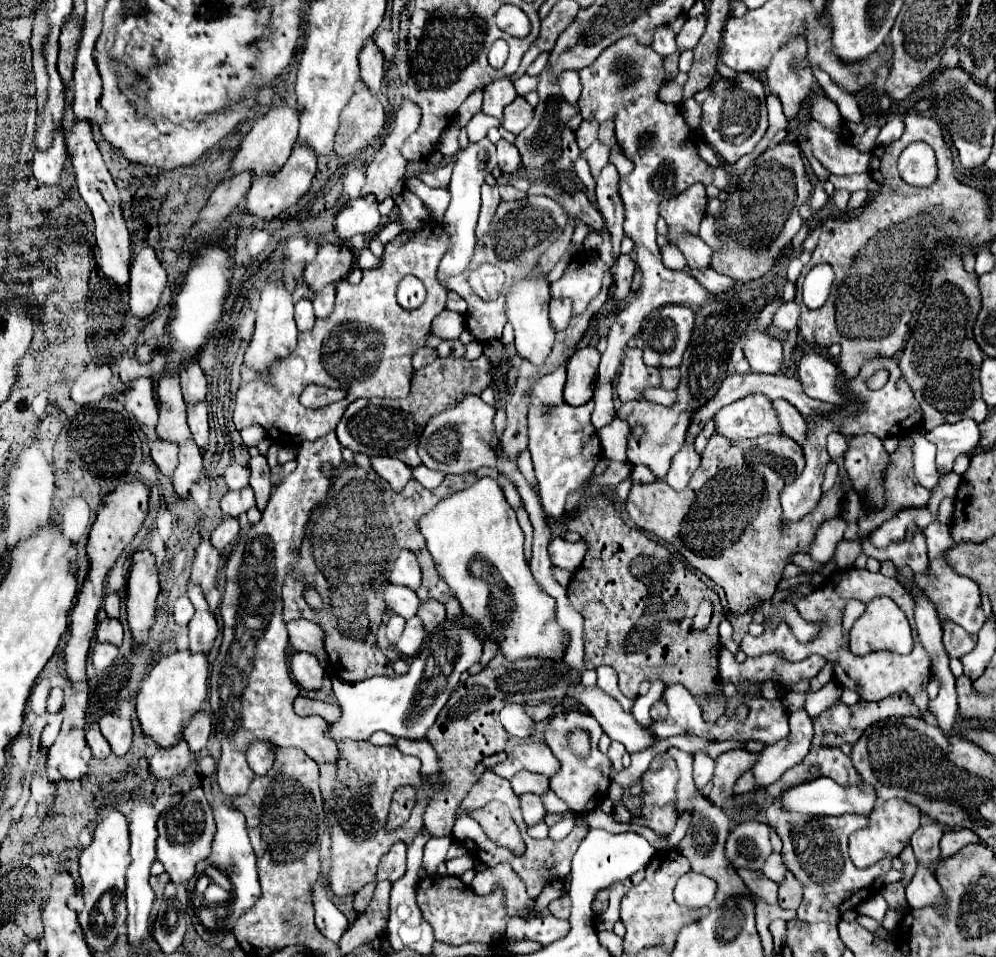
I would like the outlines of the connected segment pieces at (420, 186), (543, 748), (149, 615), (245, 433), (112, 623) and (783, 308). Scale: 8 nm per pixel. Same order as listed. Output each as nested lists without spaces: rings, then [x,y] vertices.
[[[412,177],[412,179],[406,181],[406,189],[412,191],[414,195],[418,195],[418,197],[424,201],[426,209],[430,211],[430,219],[432,219],[432,221],[442,223],[444,211],[446,211],[448,203],[450,203],[450,193],[448,193],[448,189],[430,189],[430,187],[426,187],[426,185],[424,185],[420,179],[416,179],[416,177]]]
[[[522,743],[520,747],[514,747],[508,753],[508,761],[510,763],[500,763],[494,769],[494,773],[506,779],[510,779],[518,771],[534,771],[552,777],[560,767],[558,759],[554,757],[546,743]]]
[[[136,551],[132,557],[132,571],[126,585],[126,611],[128,623],[136,643],[148,639],[148,631],[154,623],[156,597],[160,591],[158,569],[150,551]]]
[[[250,425],[250,427],[244,427],[242,431],[242,439],[248,447],[257,446],[260,443],[260,439],[265,439],[267,437],[266,431],[260,427],[260,425]]]
[[[104,617],[104,619],[98,623],[96,639],[98,639],[98,641],[108,641],[108,643],[120,647],[120,643],[122,643],[122,623],[120,623],[118,619]]]
[[[792,301],[792,303],[782,303],[772,319],[772,327],[778,329],[778,331],[790,331],[796,327],[798,323],[798,315],[800,315],[800,309],[798,305]]]

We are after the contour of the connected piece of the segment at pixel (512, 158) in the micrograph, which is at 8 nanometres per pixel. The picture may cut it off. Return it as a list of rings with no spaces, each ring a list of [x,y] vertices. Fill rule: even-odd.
[[[500,139],[496,143],[496,147],[498,147],[498,165],[502,167],[504,173],[512,173],[520,165],[520,153],[518,153],[516,145]]]

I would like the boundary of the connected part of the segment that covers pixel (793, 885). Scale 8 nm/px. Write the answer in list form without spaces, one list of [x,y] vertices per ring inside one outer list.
[[[788,871],[784,877],[784,883],[780,885],[780,905],[788,909],[798,909],[800,901],[802,901],[802,885]]]

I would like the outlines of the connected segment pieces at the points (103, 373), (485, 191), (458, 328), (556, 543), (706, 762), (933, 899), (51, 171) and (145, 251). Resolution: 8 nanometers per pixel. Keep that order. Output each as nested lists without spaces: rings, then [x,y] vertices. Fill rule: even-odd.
[[[90,363],[74,381],[71,387],[70,396],[76,403],[86,405],[86,403],[96,403],[104,397],[106,385],[112,379],[110,365],[96,365]]]
[[[482,185],[482,209],[480,209],[480,219],[478,219],[478,227],[476,227],[476,235],[482,235],[490,229],[490,221],[492,215],[496,213],[496,207],[500,203],[500,193],[498,193],[498,185]]]
[[[444,309],[434,321],[432,321],[432,333],[442,340],[457,339],[466,329],[464,315]]]
[[[552,539],[548,545],[548,553],[550,553],[550,561],[556,567],[564,567],[568,571],[576,571],[582,565],[582,559],[586,555],[586,543],[578,541],[578,543],[570,543],[566,539]]]
[[[702,751],[694,753],[694,781],[700,791],[712,779],[712,773],[714,773],[714,759]]]
[[[918,865],[914,879],[906,887],[906,899],[908,899],[910,907],[940,905],[944,901],[944,893],[942,893],[934,873],[928,867]]]
[[[56,129],[50,149],[34,153],[34,163],[32,163],[34,177],[40,183],[46,183],[46,185],[58,183],[60,171],[62,171],[62,165],[64,165],[66,157],[68,155],[66,155],[66,149],[64,149],[64,131]]]
[[[142,247],[130,265],[130,309],[138,319],[146,319],[156,311],[166,271],[152,247]]]

